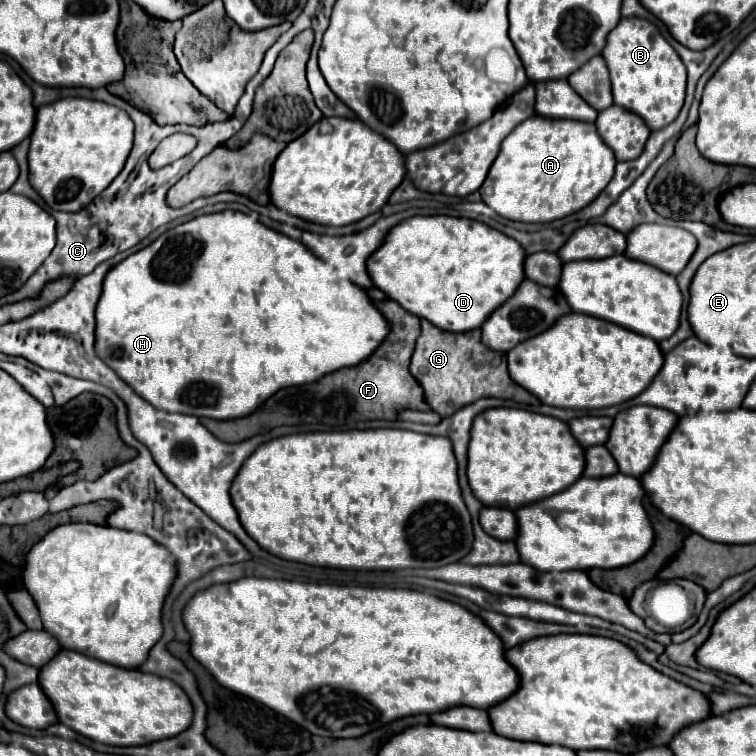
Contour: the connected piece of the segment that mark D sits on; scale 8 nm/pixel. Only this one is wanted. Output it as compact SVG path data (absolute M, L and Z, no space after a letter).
M415 215L397 223L395 229L385 235L381 247L369 255L367 269L373 285L381 289L389 299L401 303L405 311L431 321L439 329L461 333L481 327L483 321L497 309L497 305L515 293L525 277L523 259L525 251L521 245L517 245L517 241L487 227L485 223L449 215Z

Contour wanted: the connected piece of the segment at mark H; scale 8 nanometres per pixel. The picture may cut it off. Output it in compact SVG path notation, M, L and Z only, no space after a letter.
M221 211L221 213L209 213L209 215L199 215L187 223L181 223L169 231L165 231L157 241L153 241L151 245L147 245L145 249L141 251L135 251L131 253L127 259L123 259L119 265L115 265L107 275L105 275L105 281L103 281L103 291L101 291L101 297L99 297L99 303L97 303L97 309L95 309L95 321L97 321L97 327L95 327L95 353L103 359L105 365L109 365L139 397L143 397L145 401L149 401L153 407L157 409L163 409L163 411L169 411L169 413L185 413L185 415L195 415L195 417L211 417L211 419L237 419L237 417L245 417L249 413L253 413L267 397L271 397L273 393L277 393L279 389L283 387L293 387L293 385L301 385L301 383L313 383L317 381L319 377L323 377L325 373L331 373L331 371L337 371L341 367L351 367L351 365L357 365L361 363L363 359L367 359L377 347L379 343L385 339L385 335L389 333L389 323L385 321L385 317L381 313L377 313L377 307L371 303L371 299L367 297L365 289L353 285L351 281L343 281L335 275L335 271L331 267L327 267L319 257L315 257L301 241L297 239L291 239L283 233L277 233L273 229L269 229L267 225L263 225L261 221L241 213L241 211Z

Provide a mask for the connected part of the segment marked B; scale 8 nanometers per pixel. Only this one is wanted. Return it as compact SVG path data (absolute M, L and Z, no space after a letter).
M623 17L609 33L603 49L613 85L613 101L645 119L651 131L669 125L681 111L685 99L685 65L659 29L641 17Z

